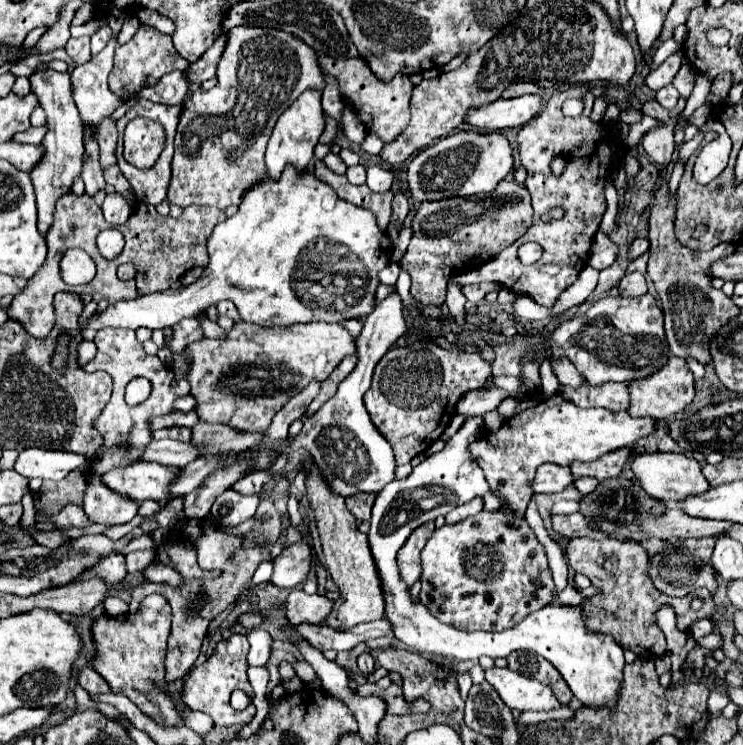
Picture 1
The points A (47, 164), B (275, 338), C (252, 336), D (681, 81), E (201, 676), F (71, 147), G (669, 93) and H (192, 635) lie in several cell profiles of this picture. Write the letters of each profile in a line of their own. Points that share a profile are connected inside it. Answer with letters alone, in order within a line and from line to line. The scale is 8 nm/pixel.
A F
B C
D
E
G
H

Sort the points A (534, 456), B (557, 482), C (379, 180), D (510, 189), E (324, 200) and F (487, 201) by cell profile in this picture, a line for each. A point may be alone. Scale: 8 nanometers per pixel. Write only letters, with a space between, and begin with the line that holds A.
A
B
C
D F
E

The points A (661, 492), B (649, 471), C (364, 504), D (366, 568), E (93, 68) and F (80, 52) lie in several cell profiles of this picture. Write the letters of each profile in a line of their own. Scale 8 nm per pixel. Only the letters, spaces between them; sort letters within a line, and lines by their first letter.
A B
C
D
E
F

